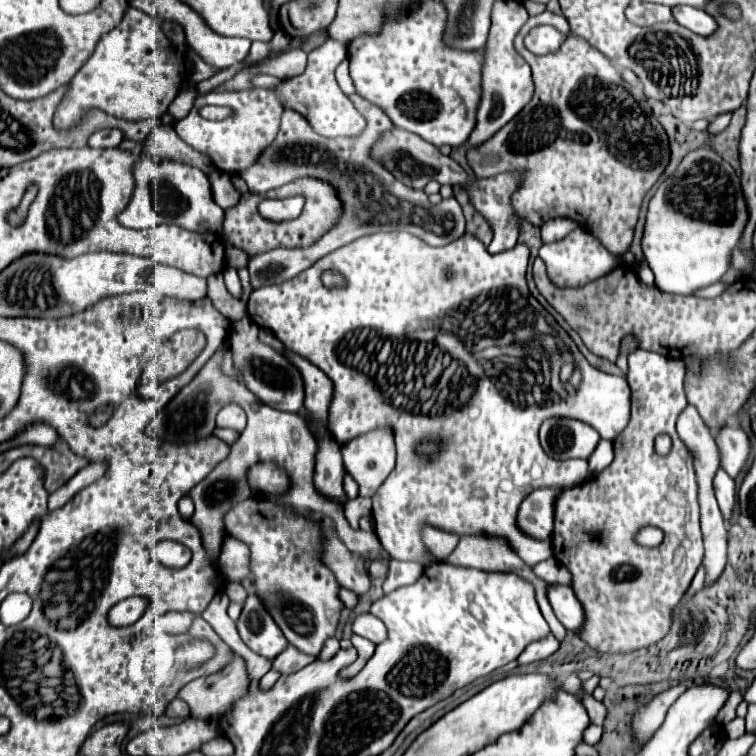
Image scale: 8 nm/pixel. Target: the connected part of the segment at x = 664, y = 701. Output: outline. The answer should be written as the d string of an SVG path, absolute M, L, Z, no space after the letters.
M678 685L678 687L672 687L660 695L656 695L648 705L644 705L642 709L636 711L634 719L632 719L632 729L634 729L634 737L636 741L640 743L646 743L652 733L660 727L660 723L664 721L666 717L666 711L668 707L686 691L686 687Z

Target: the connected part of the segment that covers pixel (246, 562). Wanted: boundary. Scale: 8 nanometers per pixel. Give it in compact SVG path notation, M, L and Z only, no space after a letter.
M228 537L228 543L222 547L222 557L220 557L220 573L228 581L240 583L242 579L250 577L250 549L242 541Z

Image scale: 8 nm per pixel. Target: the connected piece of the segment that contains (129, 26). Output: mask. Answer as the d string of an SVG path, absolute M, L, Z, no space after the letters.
M128 9L122 23L100 39L92 57L70 81L70 89L56 109L54 125L68 129L80 121L84 109L96 107L124 121L142 121L160 117L176 97L180 77L174 65L170 41L164 37L160 23L140 9Z

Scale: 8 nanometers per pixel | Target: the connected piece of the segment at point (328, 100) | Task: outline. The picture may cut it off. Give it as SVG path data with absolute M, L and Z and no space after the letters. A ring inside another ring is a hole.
M324 43L310 53L306 73L292 79L284 79L280 87L200 95L196 97L190 115L178 121L174 129L180 135L180 139L184 139L196 151L208 155L214 167L226 173L236 173L256 161L264 145L268 145L274 139L280 125L280 115L288 107L298 111L304 119L312 121L314 133L320 133L324 137L338 137L338 135L354 137L356 133L364 133L366 119L356 111L352 101L340 91L334 79L334 71L344 57L346 51L340 51L336 43ZM202 105L224 105L232 109L232 115L226 117L224 121L206 121L198 115L198 109Z

